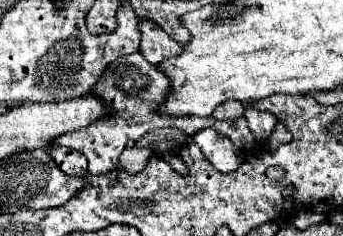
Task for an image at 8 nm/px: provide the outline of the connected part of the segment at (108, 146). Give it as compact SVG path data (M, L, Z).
M141 53L133 55L123 55L115 63L109 65L105 75L99 79L97 87L93 89L93 95L101 97L105 105L109 107L109 115L99 119L97 123L91 123L89 127L81 131L73 131L69 135L63 135L57 139L57 145L71 147L75 151L81 151L89 159L89 173L107 173L117 167L121 151L127 147L127 141L135 143L141 139L145 133L161 127L173 127L183 131L185 135L195 135L201 129L215 129L217 133L231 137L233 133L229 131L231 123L229 121L217 121L213 117L209 119L197 119L195 115L185 115L185 117L175 117L175 115L163 115L159 113L159 107L167 101L171 91L171 81L157 69L153 67Z

